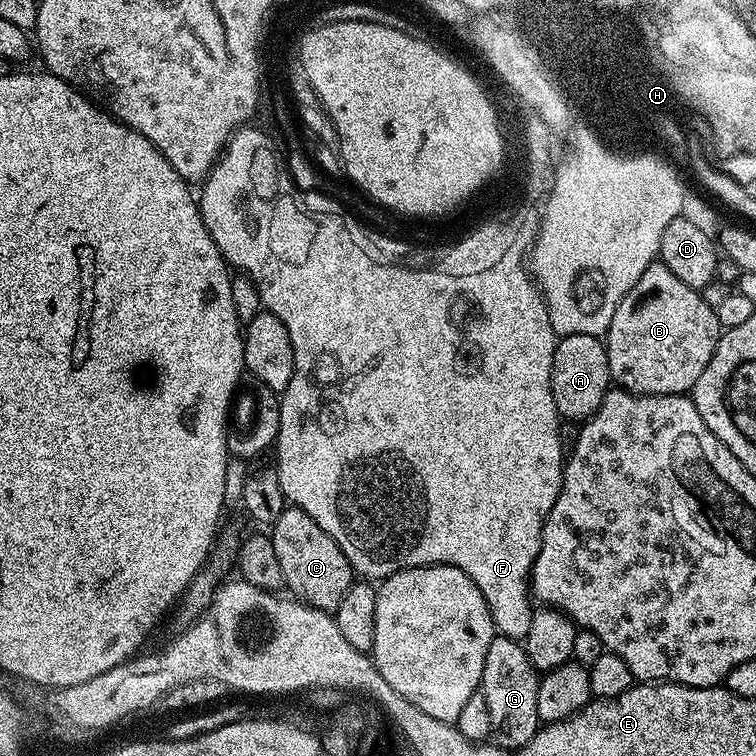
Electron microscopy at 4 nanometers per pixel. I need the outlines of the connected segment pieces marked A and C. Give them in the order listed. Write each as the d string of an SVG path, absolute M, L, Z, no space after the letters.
M570 334L557 339L554 362L550 370L550 390L554 394L554 402L560 417L577 422L588 420L596 413L598 406L602 406L602 398L606 398L612 383L613 379L608 365L608 350L601 337L590 334Z
M291 506L285 507L275 524L271 525L270 535L282 566L287 591L312 608L335 613L348 587L354 583L354 573L338 542L334 542L334 538L330 538L330 534L326 534L314 518L310 518L310 514Z

